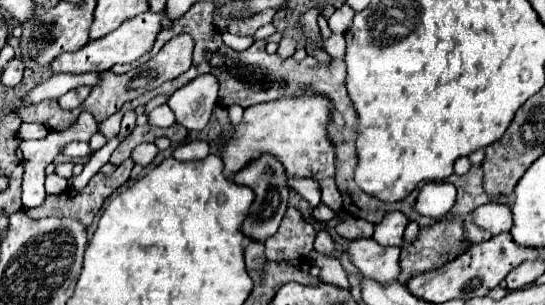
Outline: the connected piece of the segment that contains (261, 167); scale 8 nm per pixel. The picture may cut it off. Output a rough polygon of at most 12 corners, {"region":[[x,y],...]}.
{"region":[[270,154],[232,176],[256,200],[242,230],[264,242],[288,208],[288,176]]}

